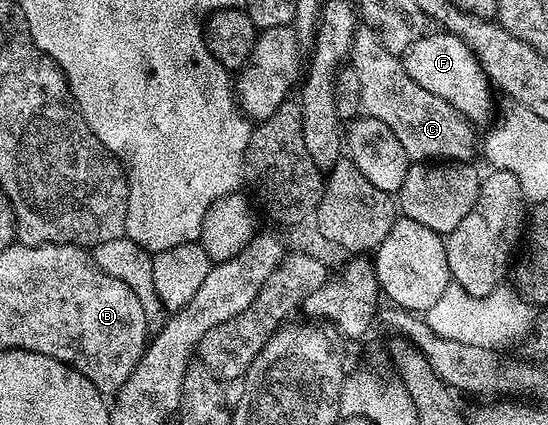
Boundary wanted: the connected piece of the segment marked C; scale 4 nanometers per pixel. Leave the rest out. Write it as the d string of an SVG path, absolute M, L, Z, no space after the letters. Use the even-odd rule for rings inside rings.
M361 26L358 27L357 32L353 36L353 50L351 53L351 64L352 67L357 69L357 73L359 74L359 82L361 83L361 103L364 106L364 109L371 113L374 116L381 117L382 120L385 121L385 124L389 129L396 134L399 138L399 142L403 146L403 150L405 153L409 155L410 161L413 162L469 162L474 158L473 151L478 151L479 148L479 136L477 140L477 136L473 131L475 131L474 125L470 120L467 119L463 114L459 114L459 110L455 110L451 105L447 102L443 102L443 98L435 98L435 94L431 94L431 90L423 90L423 86L419 86L419 82L415 82L409 75L407 74L407 70L405 69L404 59L400 55L392 52L391 50L385 48L383 41L378 36L376 29L370 26Z

